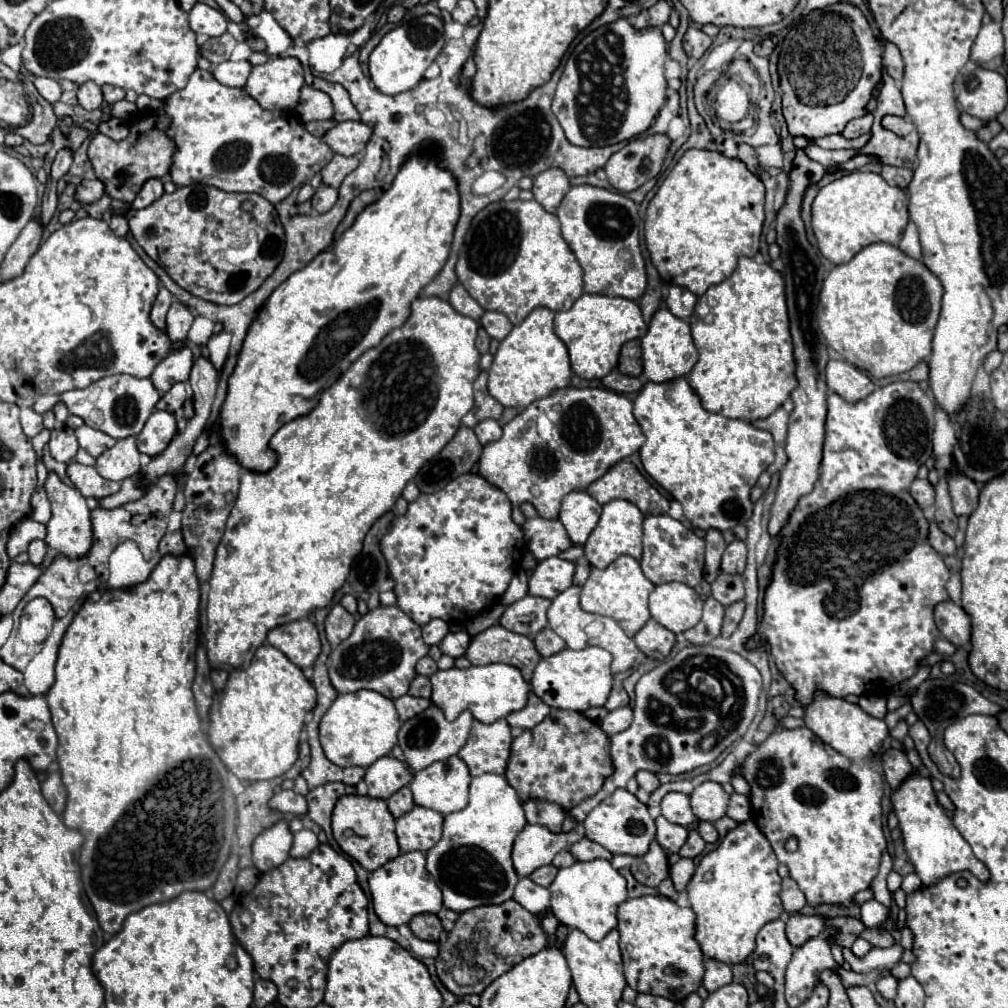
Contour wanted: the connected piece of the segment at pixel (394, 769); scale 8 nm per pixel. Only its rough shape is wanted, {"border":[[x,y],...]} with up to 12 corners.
{"border":[[391,756],[367,768],[369,798],[387,800],[409,782]]}

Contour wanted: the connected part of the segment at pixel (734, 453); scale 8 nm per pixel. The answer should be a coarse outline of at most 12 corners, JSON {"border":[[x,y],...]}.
{"border":[[687,378],[645,382],[645,472],[691,526],[751,518],[767,430],[705,410]]}

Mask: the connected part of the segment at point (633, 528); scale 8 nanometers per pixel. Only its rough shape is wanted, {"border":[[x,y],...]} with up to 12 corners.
{"border":[[627,500],[603,506],[583,544],[591,566],[641,558],[643,514]]}

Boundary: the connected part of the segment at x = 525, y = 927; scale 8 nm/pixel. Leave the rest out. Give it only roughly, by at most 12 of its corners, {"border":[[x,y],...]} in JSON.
{"border":[[515,900],[461,912],[437,956],[457,996],[547,944]]}

